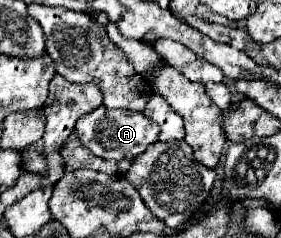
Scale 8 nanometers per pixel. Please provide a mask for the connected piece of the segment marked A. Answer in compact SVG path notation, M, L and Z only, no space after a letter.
M104 105L82 115L82 119L78 119L74 133L78 137L78 141L96 157L102 159L114 159L114 161L122 161L122 159L134 159L136 155L140 155L150 143L158 141L158 125L144 117L142 113L134 113L134 111L126 111L126 109L106 109Z

